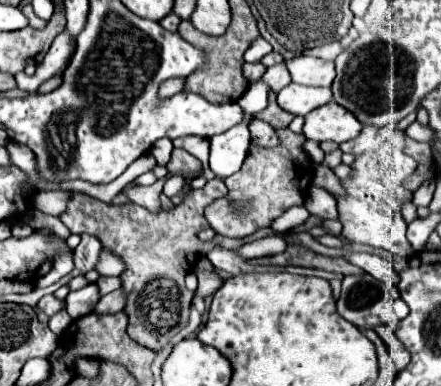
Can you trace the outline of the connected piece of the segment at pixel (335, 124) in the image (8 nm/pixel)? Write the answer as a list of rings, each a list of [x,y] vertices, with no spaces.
[[[330,103],[322,105],[314,111],[310,111],[304,117],[304,137],[314,139],[318,143],[322,141],[334,141],[334,143],[344,143],[362,131],[362,123],[342,105]]]

